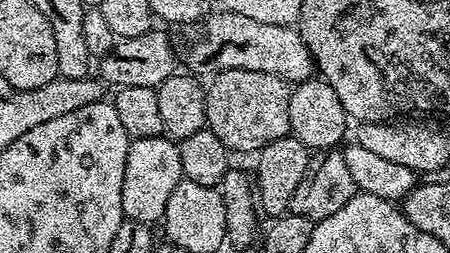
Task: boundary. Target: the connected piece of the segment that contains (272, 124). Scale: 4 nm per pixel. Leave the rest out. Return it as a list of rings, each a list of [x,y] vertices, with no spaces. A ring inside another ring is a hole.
[[[222,70],[210,82],[206,87],[206,129],[211,130],[229,152],[236,155],[247,154],[250,150],[258,152],[273,144],[273,140],[281,140],[291,134],[289,100],[292,87],[282,78],[269,76],[269,72]]]

